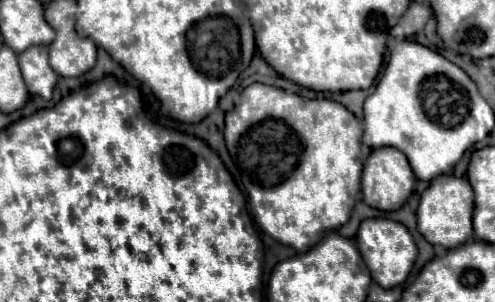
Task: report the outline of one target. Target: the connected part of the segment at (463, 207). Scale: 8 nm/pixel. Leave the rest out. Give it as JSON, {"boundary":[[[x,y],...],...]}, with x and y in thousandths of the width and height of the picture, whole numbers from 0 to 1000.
{"boundary":[[[893,576],[889,589],[877,589],[848,649],[848,675],[840,695],[844,768],[869,808],[921,821],[954,788],[954,682],[958,682],[958,636],[945,596],[921,589],[917,576]]]}

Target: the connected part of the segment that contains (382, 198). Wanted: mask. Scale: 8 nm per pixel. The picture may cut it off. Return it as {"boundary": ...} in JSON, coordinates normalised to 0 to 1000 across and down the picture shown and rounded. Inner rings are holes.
{"boundary":[[[788,483],[752,497],[752,510],[743,517],[735,563],[731,563],[731,656],[752,689],[764,689],[776,702],[804,695],[832,642],[836,596],[840,589],[832,576],[832,556],[824,550],[824,530],[816,523],[816,510],[808,497],[788,490]]]}

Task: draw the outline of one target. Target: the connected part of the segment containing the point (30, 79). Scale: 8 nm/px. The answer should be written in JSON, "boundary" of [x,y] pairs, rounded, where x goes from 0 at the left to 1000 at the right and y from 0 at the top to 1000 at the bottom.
{"boundary":[[[61,152],[57,166],[36,179],[36,205],[40,205],[40,232],[57,285],[57,305],[101,331],[117,245],[97,219],[97,159]]]}

